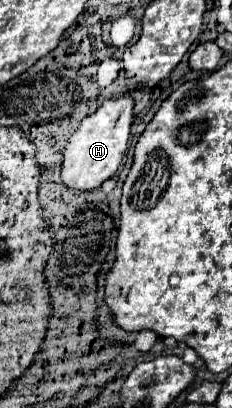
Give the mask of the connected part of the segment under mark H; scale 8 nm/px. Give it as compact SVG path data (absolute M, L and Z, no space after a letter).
M130 96L106 98L100 104L100 108L94 114L86 116L80 122L78 130L70 136L64 150L64 162L60 172L62 182L66 186L74 186L80 190L92 190L98 188L104 180L112 178L126 154L132 122L134 122L134 100Z

